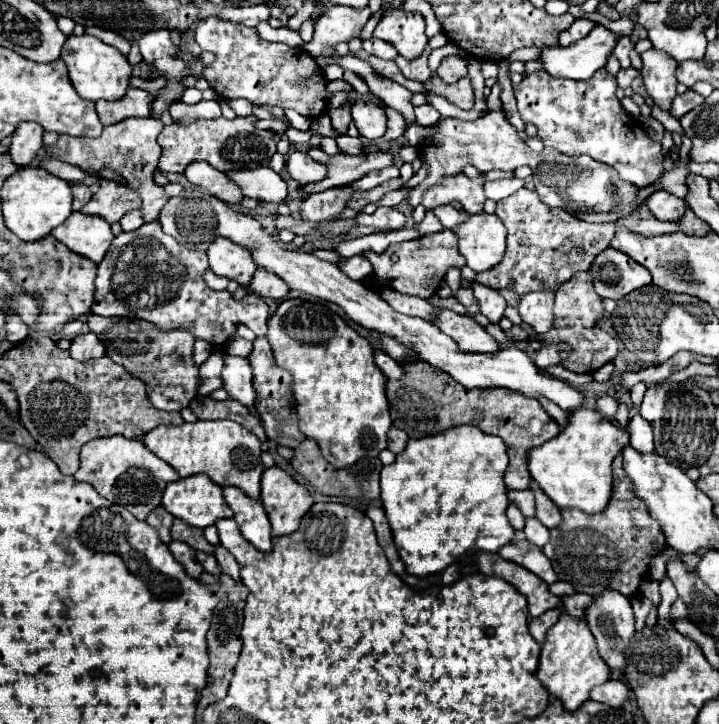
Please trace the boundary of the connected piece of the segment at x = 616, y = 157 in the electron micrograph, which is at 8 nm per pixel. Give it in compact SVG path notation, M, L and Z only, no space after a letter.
M599 68L589 80L561 80L561 78L551 78L549 74L537 70L529 76L525 76L515 88L515 98L517 98L517 108L519 114L525 122L533 122L537 126L537 134L543 140L545 146L551 146L559 152L565 152L569 156L579 156L579 154L589 154L591 158L613 166L619 176L639 188L651 186L659 174L663 172L663 150L661 144L655 144L643 128L633 126L633 118L621 108L615 90L617 90L617 78L609 74L605 68Z

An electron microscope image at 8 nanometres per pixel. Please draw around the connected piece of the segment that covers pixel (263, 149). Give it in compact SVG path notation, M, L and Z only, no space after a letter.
M247 116L247 118L217 118L217 120L197 120L191 126L165 126L163 132L159 134L157 142L163 150L161 160L159 160L159 170L161 172L185 172L185 168L191 162L205 160L213 168L221 172L237 170L237 168L261 168L269 166L271 156L277 152L275 136L271 130L259 130L255 126L257 118Z

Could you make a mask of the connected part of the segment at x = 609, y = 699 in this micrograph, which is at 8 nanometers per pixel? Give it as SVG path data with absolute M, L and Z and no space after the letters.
M613 678L593 688L591 692L591 700L609 704L611 708L621 708L627 702L627 698L629 698L629 686L623 680L613 680Z

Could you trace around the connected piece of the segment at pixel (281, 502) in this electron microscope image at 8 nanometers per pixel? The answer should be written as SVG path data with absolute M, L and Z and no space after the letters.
M271 466L261 476L261 502L269 514L273 536L285 536L299 528L301 518L313 506L305 486L295 482L279 466Z

